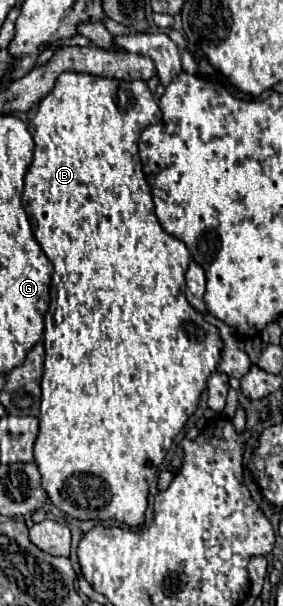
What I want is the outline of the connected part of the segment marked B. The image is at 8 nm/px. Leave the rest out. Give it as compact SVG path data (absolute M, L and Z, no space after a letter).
M61 73L53 91L39 101L37 113L29 121L29 133L35 141L35 157L25 175L25 189L21 195L23 209L29 215L33 235L49 261L55 267L53 285L51 285L51 305L45 313L45 369L41 379L41 417L39 417L39 437L35 443L35 463L43 477L43 487L49 499L67 515L75 519L115 519L129 527L139 527L145 519L147 509L147 477L157 475L157 467L165 459L167 449L171 447L175 435L183 429L191 413L195 413L199 397L207 387L209 375L217 369L221 359L221 337L217 329L205 321L205 317L195 311L185 299L185 271L191 263L191 255L185 243L169 235L157 215L151 195L151 187L141 169L137 143L141 131L153 123L161 121L161 111L153 93L145 81L119 81L97 77L89 73Z

